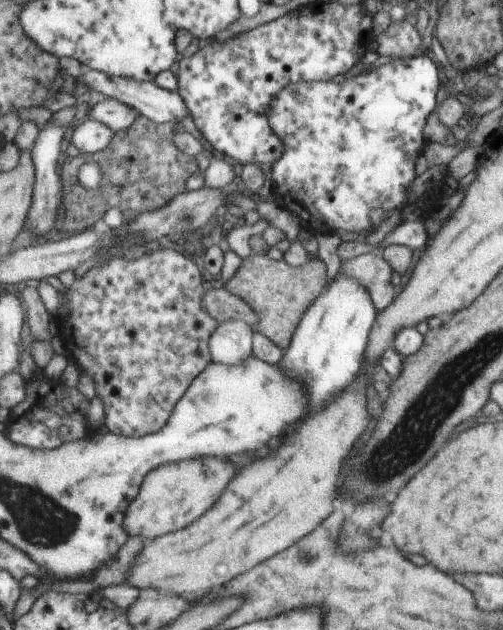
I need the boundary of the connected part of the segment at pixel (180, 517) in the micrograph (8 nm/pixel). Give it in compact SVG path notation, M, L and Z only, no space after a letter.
M224 457L200 458L180 463L160 466L142 484L139 496L133 501L126 514L125 532L130 536L160 538L168 532L178 532L200 520L220 498L228 482L234 478L228 460Z

